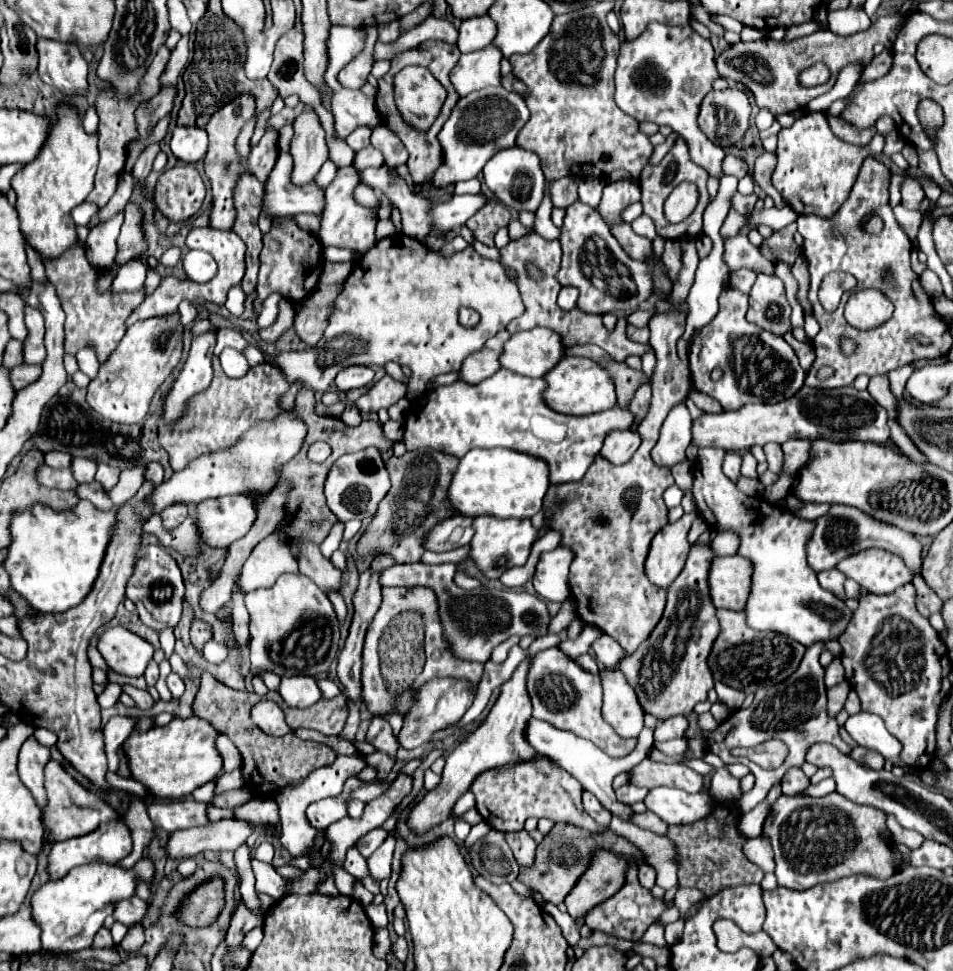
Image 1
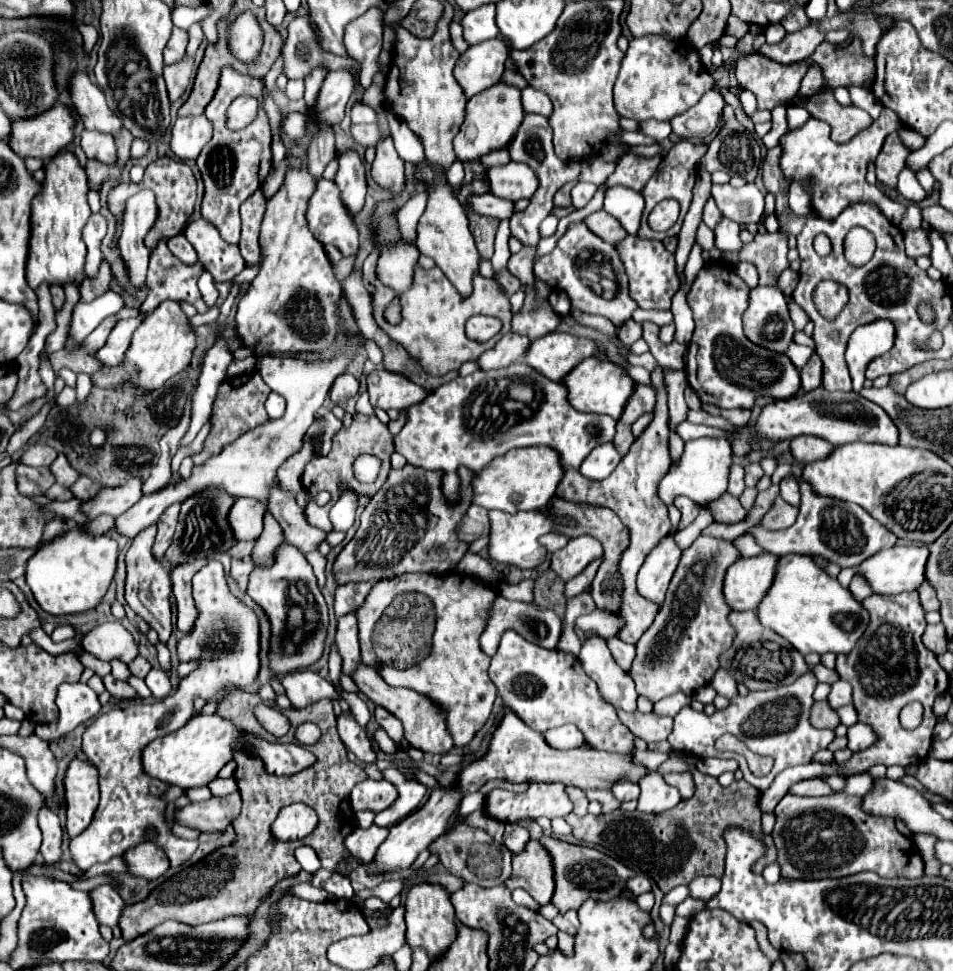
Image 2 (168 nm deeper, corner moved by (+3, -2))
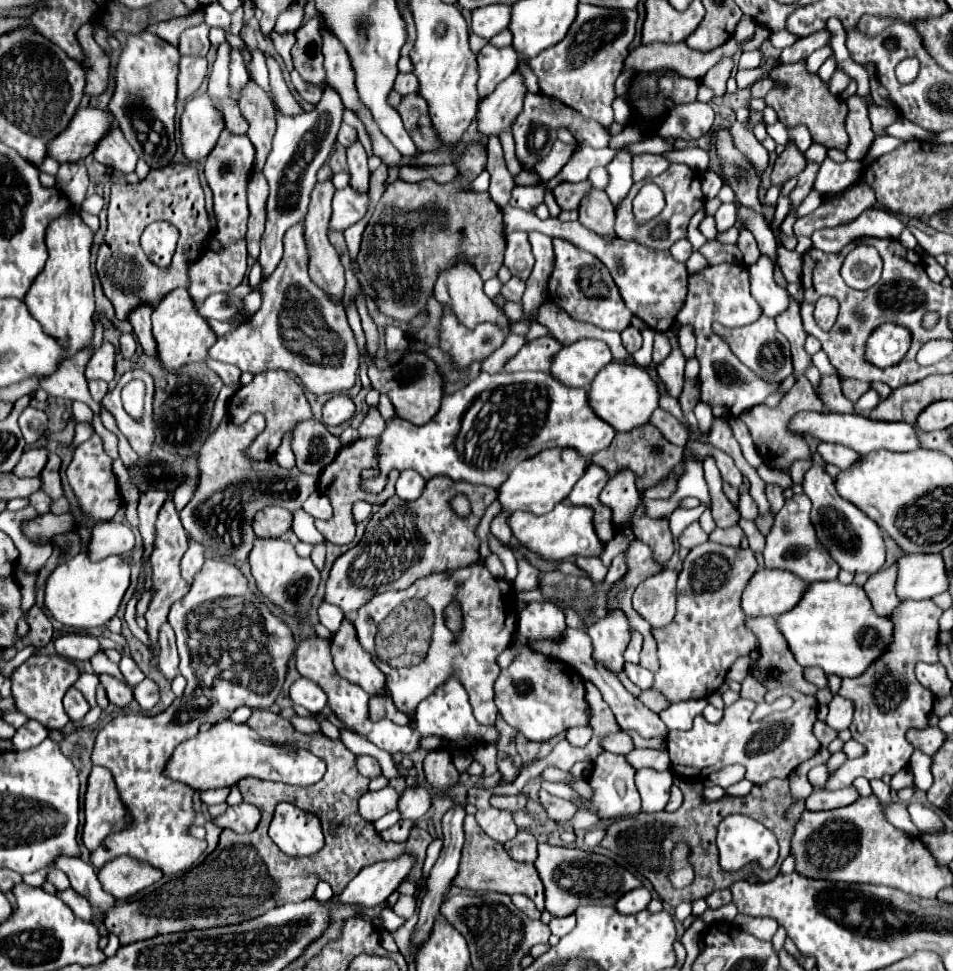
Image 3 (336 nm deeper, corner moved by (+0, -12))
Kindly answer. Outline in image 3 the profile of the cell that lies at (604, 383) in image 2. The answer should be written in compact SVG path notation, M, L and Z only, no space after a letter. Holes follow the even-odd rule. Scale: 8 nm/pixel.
M611 361L603 371L597 373L589 389L591 409L611 427L615 427L615 431L631 431L647 425L651 413L659 407L659 397L659 383L643 367L623 361Z

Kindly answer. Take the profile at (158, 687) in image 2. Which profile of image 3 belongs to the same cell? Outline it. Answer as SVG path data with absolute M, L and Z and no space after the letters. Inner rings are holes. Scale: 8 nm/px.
M145 679L137 687L133 687L133 697L143 711L149 711L159 701L159 687L151 679Z

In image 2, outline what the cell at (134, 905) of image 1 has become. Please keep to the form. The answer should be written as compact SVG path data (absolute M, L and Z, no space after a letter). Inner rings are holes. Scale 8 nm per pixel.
M110 885L96 887L92 891L92 903L94 903L96 919L108 927L118 925L118 919L122 917L122 907L126 907L126 903L118 895L118 891L112 889Z

